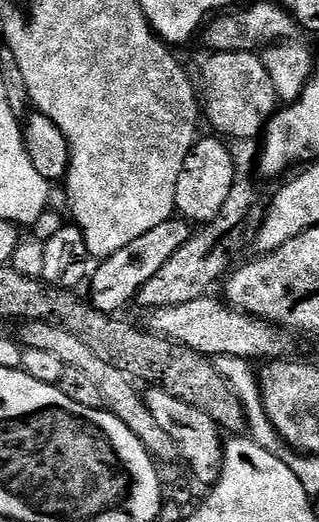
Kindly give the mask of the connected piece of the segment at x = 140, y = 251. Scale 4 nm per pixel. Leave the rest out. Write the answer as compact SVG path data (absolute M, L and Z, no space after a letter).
M180 216L168 218L163 224L159 224L159 228L151 228L151 232L139 236L139 240L131 240L127 248L119 248L119 252L104 259L91 274L92 306L99 311L121 312L119 310L132 298L134 301L140 295L143 284L147 284L147 280L151 280L151 276L155 276L155 272L159 272L159 268L163 268L163 264L167 264L167 260L171 260L171 256L175 256L175 252L179 252L179 248L189 242L189 228L190 223Z

